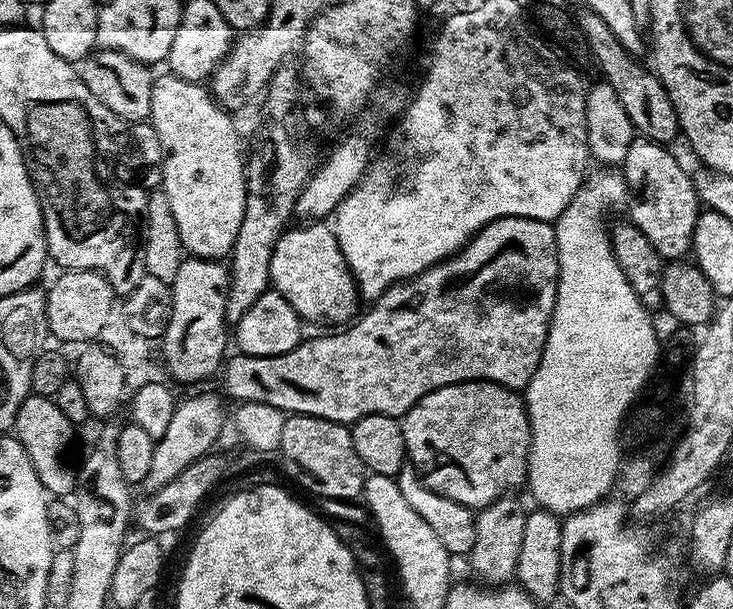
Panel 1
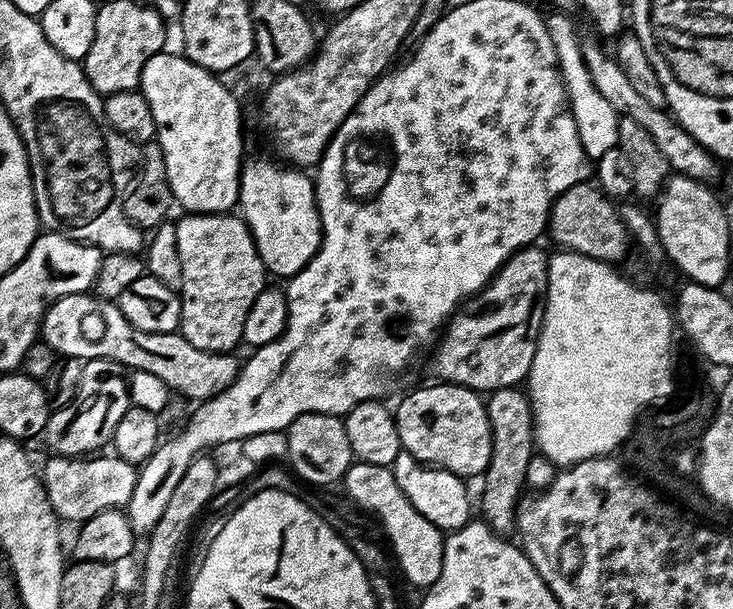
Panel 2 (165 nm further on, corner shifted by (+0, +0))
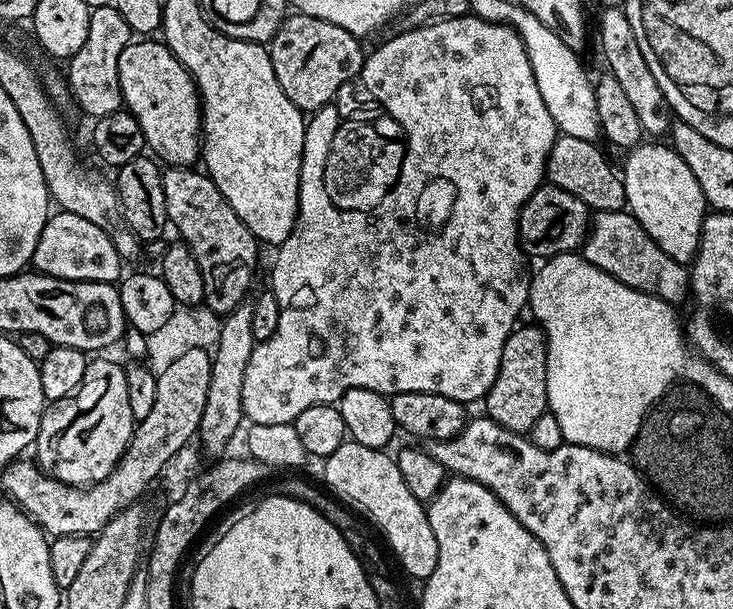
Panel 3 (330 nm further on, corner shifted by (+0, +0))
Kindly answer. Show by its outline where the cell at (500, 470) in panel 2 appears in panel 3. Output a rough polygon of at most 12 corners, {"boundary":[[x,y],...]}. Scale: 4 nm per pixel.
{"boundary":[[513,329],[486,415],[526,434],[548,411],[548,342]]}

